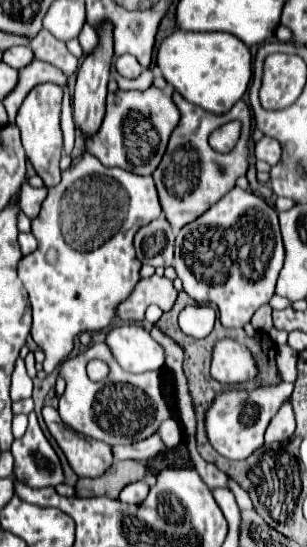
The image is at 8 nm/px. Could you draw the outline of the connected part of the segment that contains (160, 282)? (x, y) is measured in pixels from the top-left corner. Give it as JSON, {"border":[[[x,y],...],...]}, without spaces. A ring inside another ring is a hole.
{"border":[[[150,276],[146,280],[138,280],[134,292],[116,308],[116,318],[124,322],[140,322],[144,320],[144,312],[150,304],[156,304],[160,310],[170,310],[176,302],[176,290],[168,278]]]}

